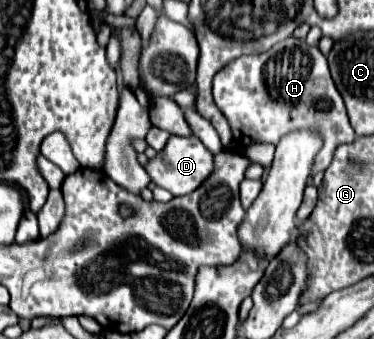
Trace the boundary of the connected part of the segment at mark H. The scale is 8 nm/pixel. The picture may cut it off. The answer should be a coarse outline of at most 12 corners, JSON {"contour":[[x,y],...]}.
{"contour":[[288,38],[214,76],[238,148],[356,140],[318,46]]}

